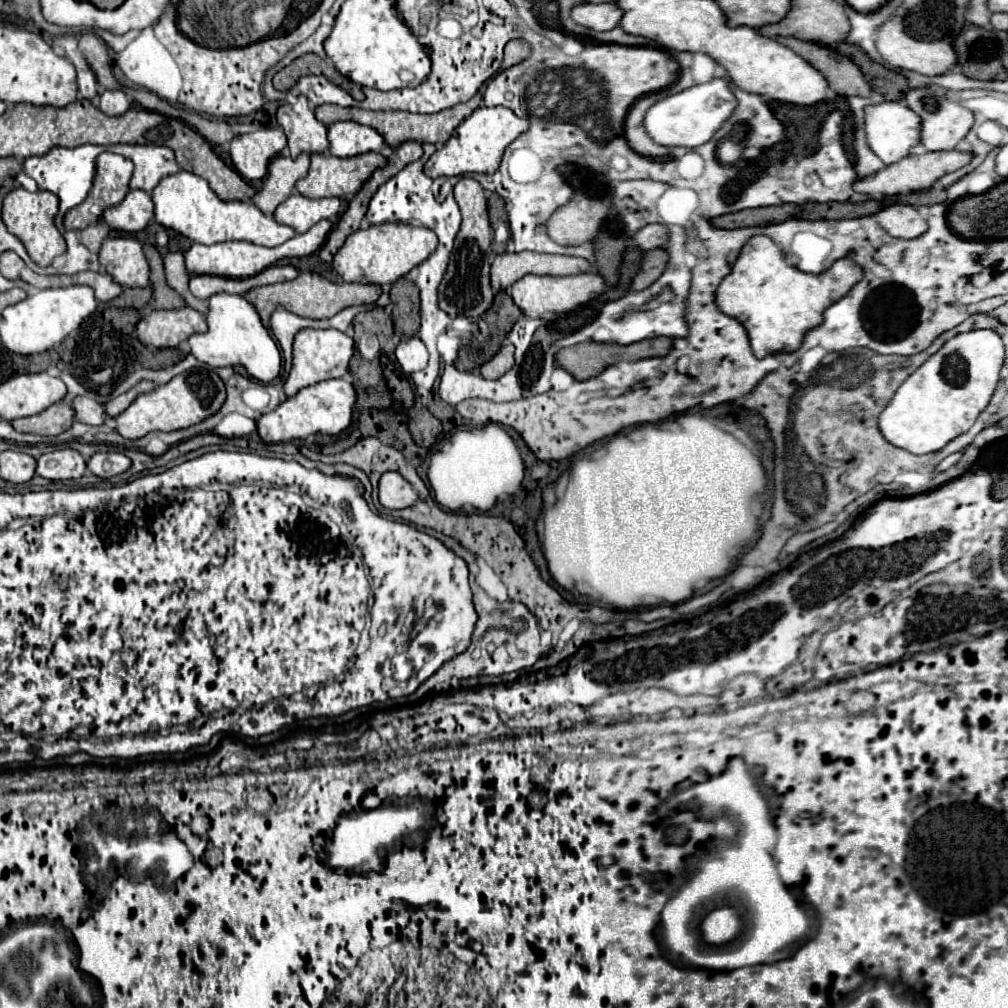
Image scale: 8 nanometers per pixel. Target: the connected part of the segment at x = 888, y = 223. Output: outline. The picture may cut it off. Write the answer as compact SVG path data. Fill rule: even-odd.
M903 203L883 207L879 213L875 213L875 219L889 235L901 239L919 237L927 229L927 223L919 215L919 211L913 205L903 205Z

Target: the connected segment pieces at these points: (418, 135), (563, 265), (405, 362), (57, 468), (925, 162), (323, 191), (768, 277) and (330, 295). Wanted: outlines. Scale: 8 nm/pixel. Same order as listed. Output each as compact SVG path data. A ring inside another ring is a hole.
M473 97L465 103L459 103L451 109L445 109L445 111L439 111L439 113L431 113L431 115L415 115L415 113L409 113L409 111L367 111L367 109L359 109L359 107L339 107L339 105L319 105L315 109L315 117L325 123L325 125L331 125L335 121L357 121L361 125L367 125L367 127L373 127L383 139L385 139L385 145L389 147L397 147L399 143L403 141L409 141L409 139L415 139L419 143L445 143L455 127L467 119L477 107L481 105L481 97Z
M521 251L521 253L503 253L497 255L491 265L491 287L493 291L507 291L515 281L521 277L533 273L533 275L571 275L571 273L587 273L591 269L587 259L581 257L565 257L565 255L545 255L545 253L533 253L533 251Z
M411 337L407 341L401 341L397 347L395 347L395 357L401 365L401 369L411 375L419 369L425 369L427 365L427 359L429 359L429 353L427 353L427 347L423 345L421 339L417 337Z
M59 449L45 453L37 459L37 475L59 481L59 479L79 479L87 473L87 459L75 449Z
M912 147L907 157L903 157L903 161L897 161L895 165L887 165L883 167L879 173L873 173L871 177L863 177L857 179L853 183L853 189L857 193L863 193L873 199L881 199L882 195L905 195L911 191L921 191L921 189L929 189L941 175L951 173L961 169L963 165L967 165L971 161L971 153L965 151L933 151L920 153L920 147Z
M313 153L307 179L305 177L299 179L295 183L295 189L297 189L297 193L307 195L311 199L315 199L315 197L343 197L343 195L351 197L361 189L361 185L371 177L371 173L383 165L387 165L387 159L379 153L361 153L355 157L347 157L347 159L325 155L325 153Z
M757 235L743 245L731 273L719 283L715 305L745 327L755 357L763 359L777 351L797 351L803 335L823 321L823 311L861 281L861 275L861 267L849 257L837 259L819 275L803 273L785 263L777 243Z
M299 273L297 279L293 281L283 281L275 285L265 285L265 287L255 287L245 293L247 301L255 305L259 317L263 317L263 323L269 321L271 313L275 311L277 305L283 305L287 311L301 315L301 317L311 317L311 319L329 319L335 313L339 313L345 307L351 305L373 305L381 295L379 285L363 285L363 283L331 283L329 279L317 275L317 273Z

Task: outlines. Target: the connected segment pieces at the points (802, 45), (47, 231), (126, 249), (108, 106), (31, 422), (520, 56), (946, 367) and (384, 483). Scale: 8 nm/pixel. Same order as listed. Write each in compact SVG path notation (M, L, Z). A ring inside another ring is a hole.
M775 37L781 45L793 49L797 55L801 55L807 63L811 63L819 73L825 75L829 87L839 93L839 95L859 95L859 97L869 97L871 87L863 79L859 67L847 59L837 55L835 51L829 51L821 45L799 41L795 37Z
M23 187L13 189L3 199L3 215L1 217L3 217L3 223L5 223L7 231L21 239L21 243L25 245L29 257L41 267L51 265L51 261L57 255L63 255L65 249L67 249L65 239L57 231L55 221L53 221L53 217L57 215L57 207L59 207L59 201L57 201L57 197L53 193L47 193L47 191L31 193L27 189L23 189Z
M107 237L99 251L99 263L121 287L147 287L149 265L139 241L129 237Z
M103 91L99 97L99 109L107 115L123 115L131 107L131 101L123 91Z
M59 401L51 407L47 407L43 413L15 419L11 421L13 429L19 433L37 433L37 435L59 435L71 427L75 421L75 413L71 409L71 403Z
M513 39L505 45L505 57L503 57L501 65L505 65L505 69L509 69L511 65L521 63L523 59L527 59L529 53L531 53L531 45L527 45L527 41Z
M967 331L949 339L937 353L933 353L915 373L907 377L907 383L901 383L893 399L887 403L883 413L879 415L879 431L881 435L895 447L901 447L909 453L933 453L943 449L951 439L965 433L977 419L977 415L987 407L1003 365L1003 341L991 331Z
M385 473L379 481L379 501L387 509L407 509L417 505L421 497L399 473Z

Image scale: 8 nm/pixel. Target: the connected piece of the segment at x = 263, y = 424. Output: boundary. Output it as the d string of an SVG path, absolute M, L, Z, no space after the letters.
M327 379L309 387L303 387L297 395L283 401L275 411L265 413L257 421L257 433L267 443L285 443L293 439L305 439L313 433L339 435L351 423L351 409L355 403L355 391L349 379Z

